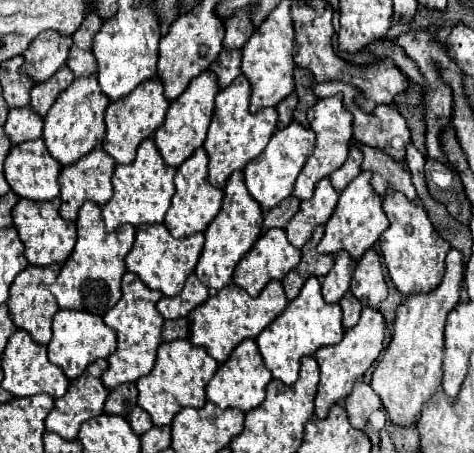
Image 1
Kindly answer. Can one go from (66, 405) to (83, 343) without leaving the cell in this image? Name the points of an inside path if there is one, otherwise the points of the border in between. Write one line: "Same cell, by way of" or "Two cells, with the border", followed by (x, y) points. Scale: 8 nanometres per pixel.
Two cells, with the border (69, 380), (78, 378), (93, 362), (107, 359)

